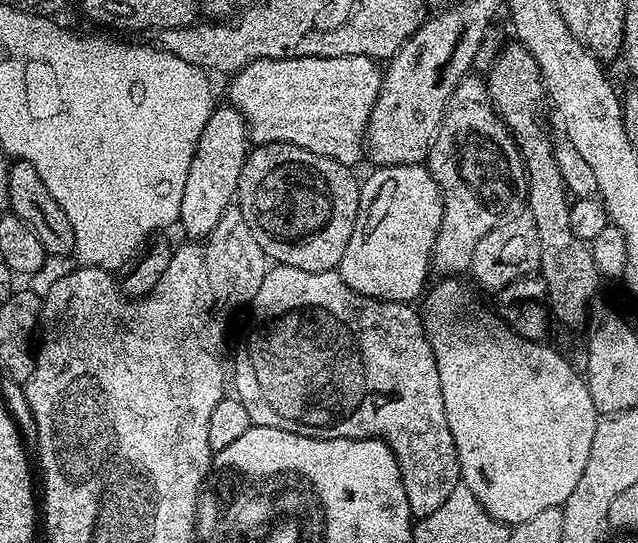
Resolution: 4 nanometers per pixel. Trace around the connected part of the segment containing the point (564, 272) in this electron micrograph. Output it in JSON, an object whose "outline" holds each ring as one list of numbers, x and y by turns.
{"outline":[[520,44,506,46,497,51,493,62,488,66,490,75,485,75,486,90,490,93,490,98,494,102,494,109,498,112,498,117,510,130,510,135,518,146,518,151,522,154,522,160,526,164,526,196,525,205,530,205,528,216,536,224,536,232,540,240,540,260,538,261,538,270,542,283,546,285,546,301,548,309,555,319,558,318,566,326,578,326,587,321,588,307,591,305,594,293,598,290,598,281,600,275,591,247,587,239,576,236,572,232,570,223,570,203,564,178,560,174,560,167,557,163,555,147,546,139,546,134,542,131,542,122,538,119,538,101,543,101,544,87,542,85,542,73,528,48]]}

